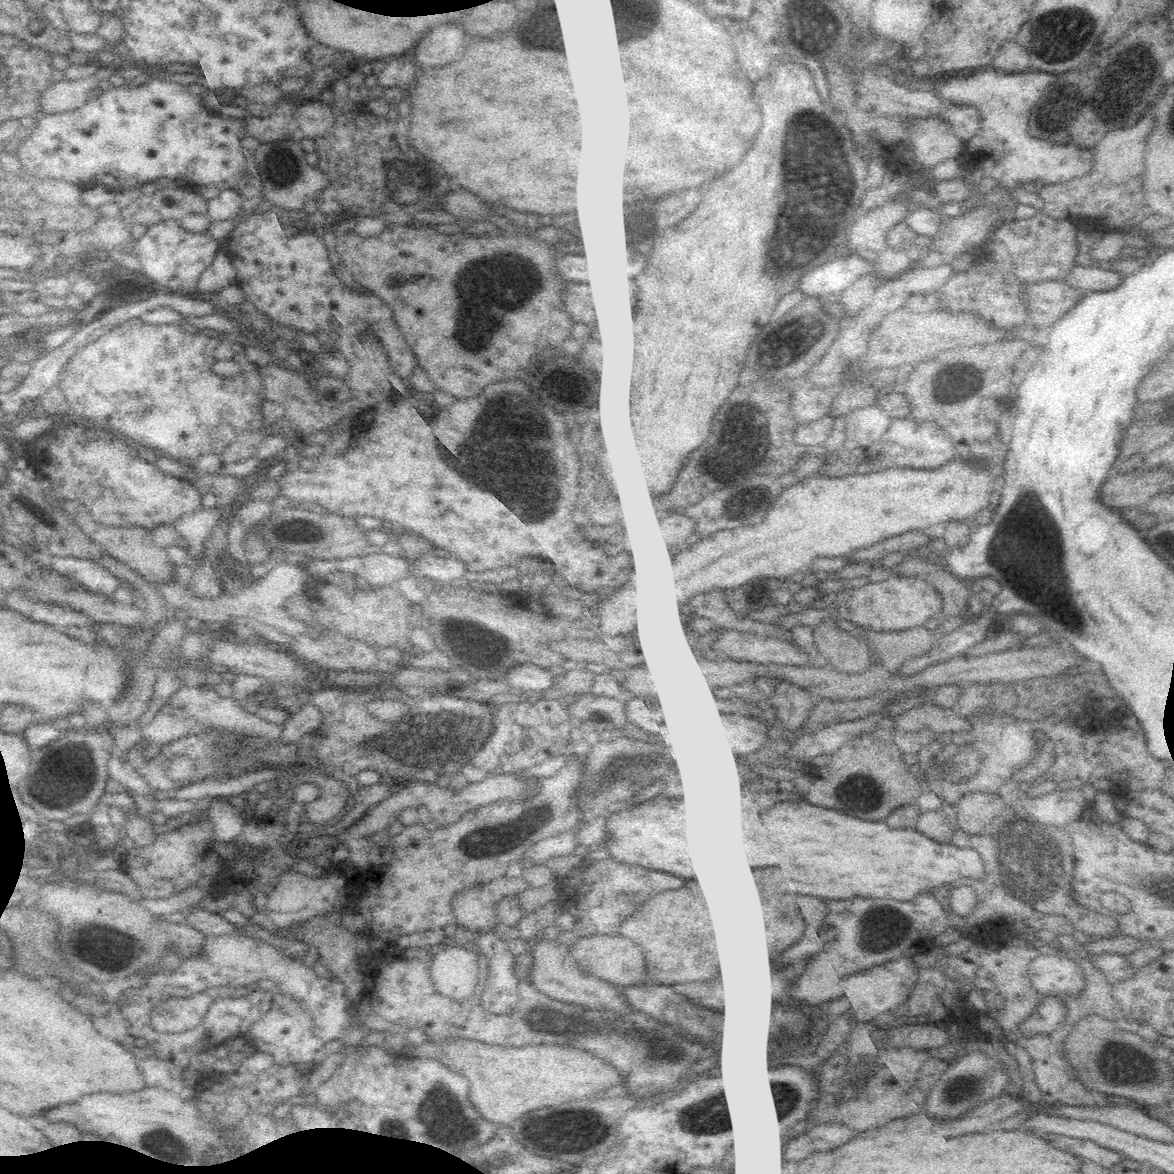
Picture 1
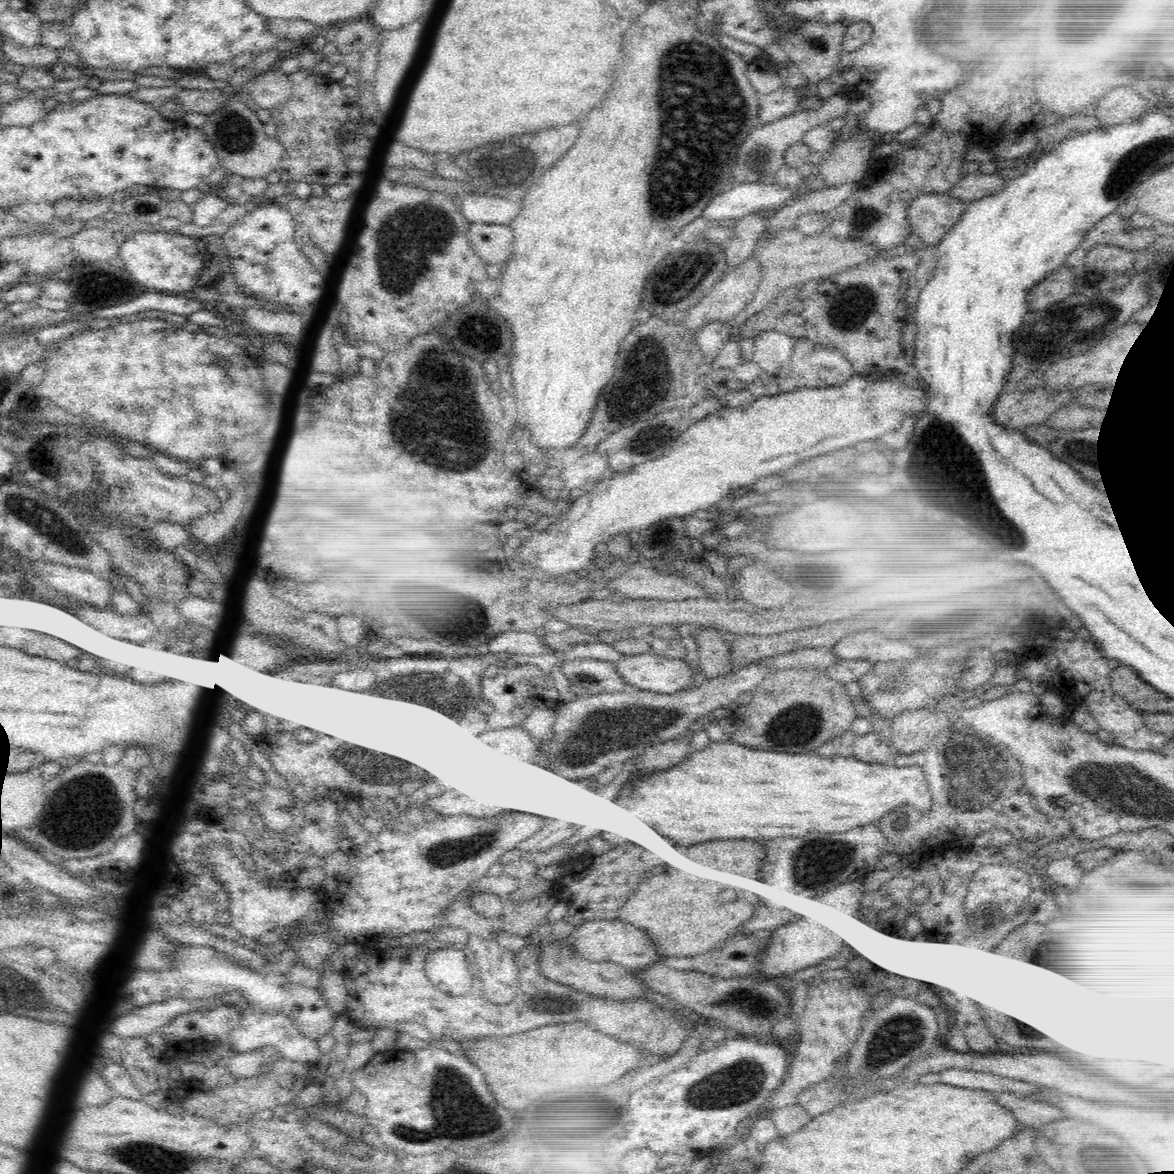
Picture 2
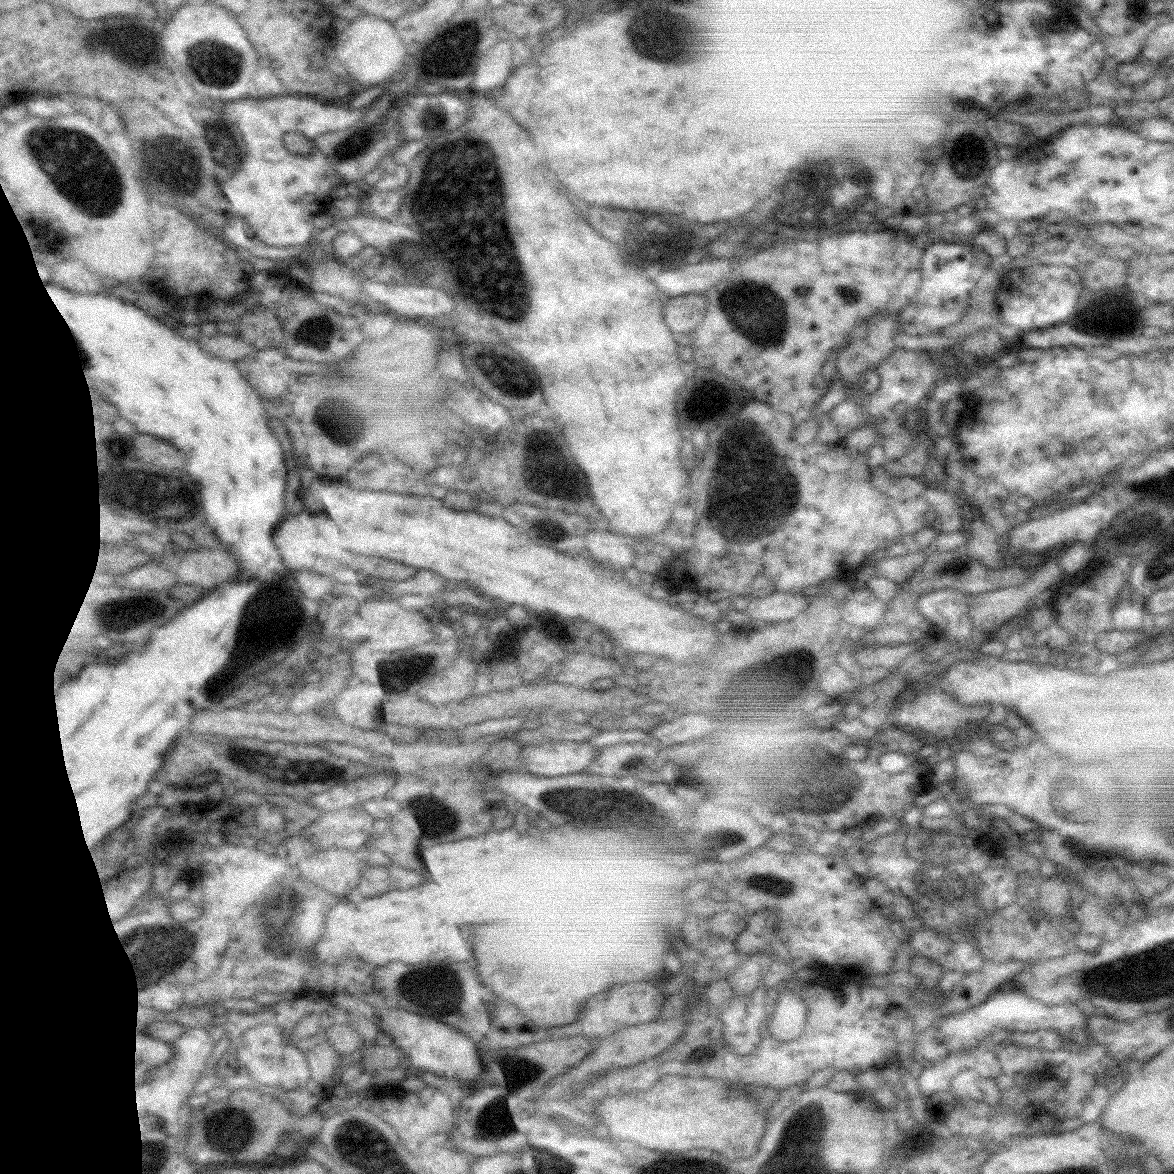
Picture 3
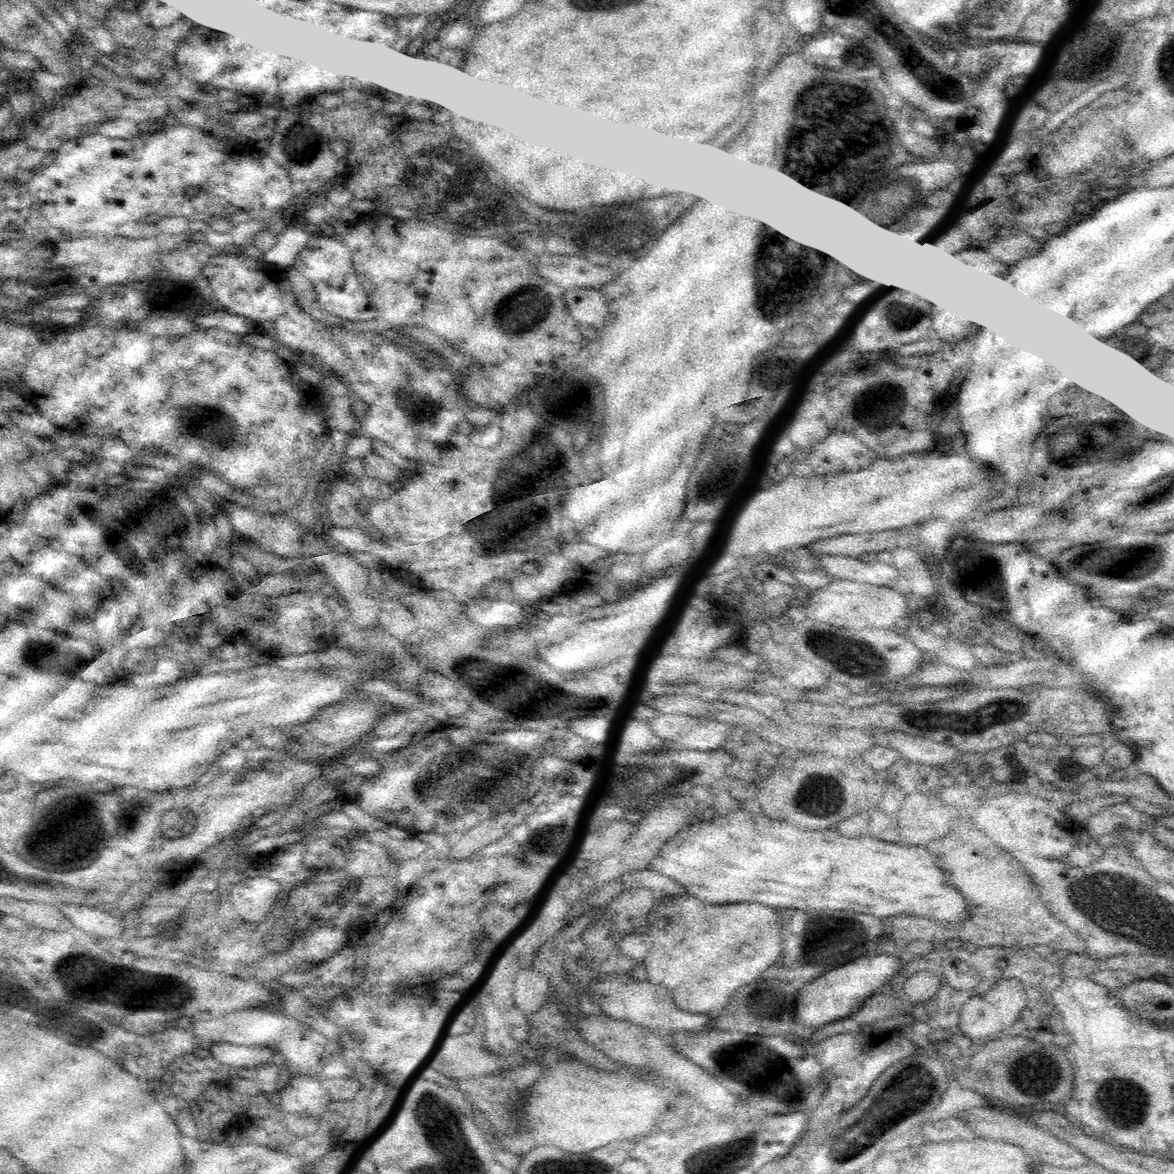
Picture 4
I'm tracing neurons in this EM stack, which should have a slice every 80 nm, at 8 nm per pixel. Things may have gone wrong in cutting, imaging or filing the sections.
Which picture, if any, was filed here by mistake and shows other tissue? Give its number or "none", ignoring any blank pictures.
none

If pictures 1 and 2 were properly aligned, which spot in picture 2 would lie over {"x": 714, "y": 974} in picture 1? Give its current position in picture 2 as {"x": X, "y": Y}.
{"x": 710, "y": 945}

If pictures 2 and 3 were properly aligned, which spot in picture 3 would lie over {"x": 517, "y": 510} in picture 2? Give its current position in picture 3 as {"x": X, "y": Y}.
{"x": 685, "y": 582}

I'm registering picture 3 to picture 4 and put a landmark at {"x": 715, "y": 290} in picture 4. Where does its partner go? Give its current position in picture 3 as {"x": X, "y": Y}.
{"x": 566, "y": 299}

